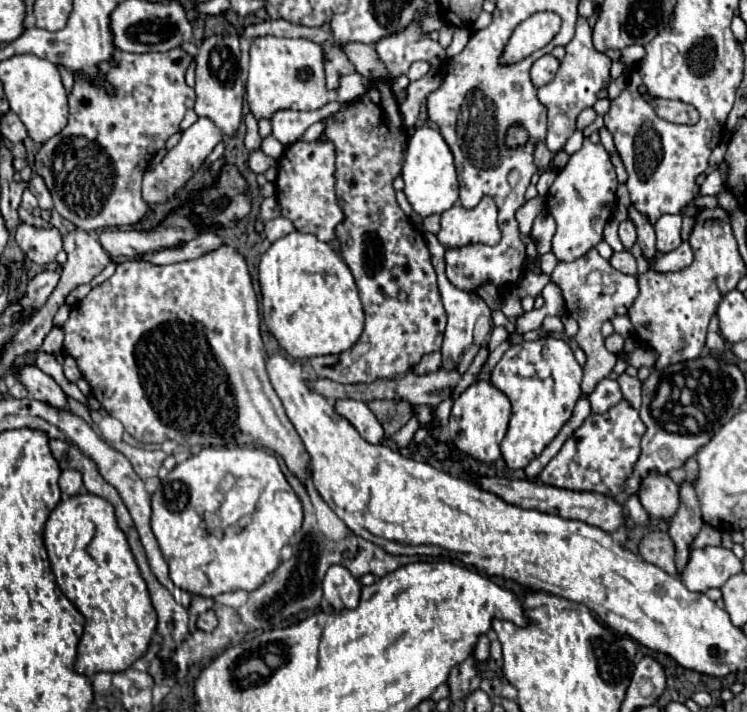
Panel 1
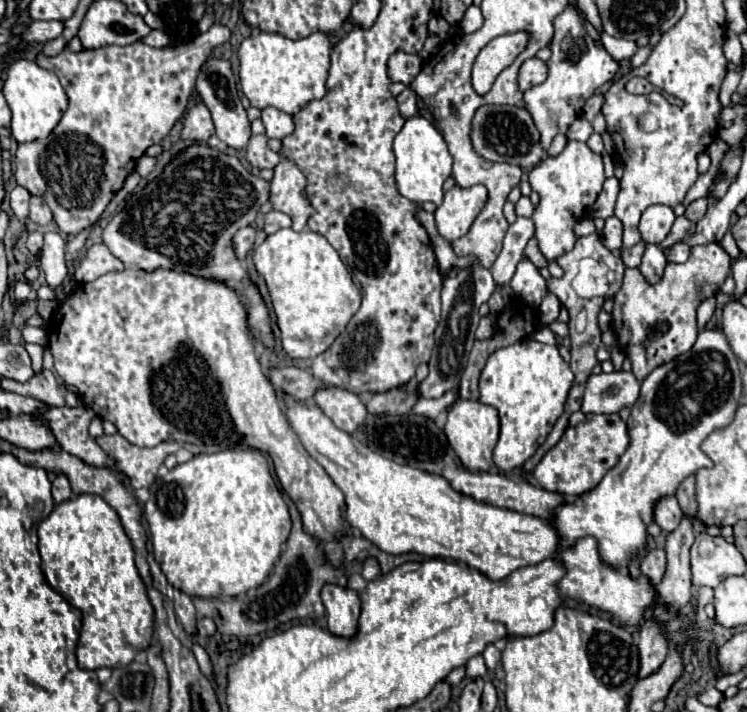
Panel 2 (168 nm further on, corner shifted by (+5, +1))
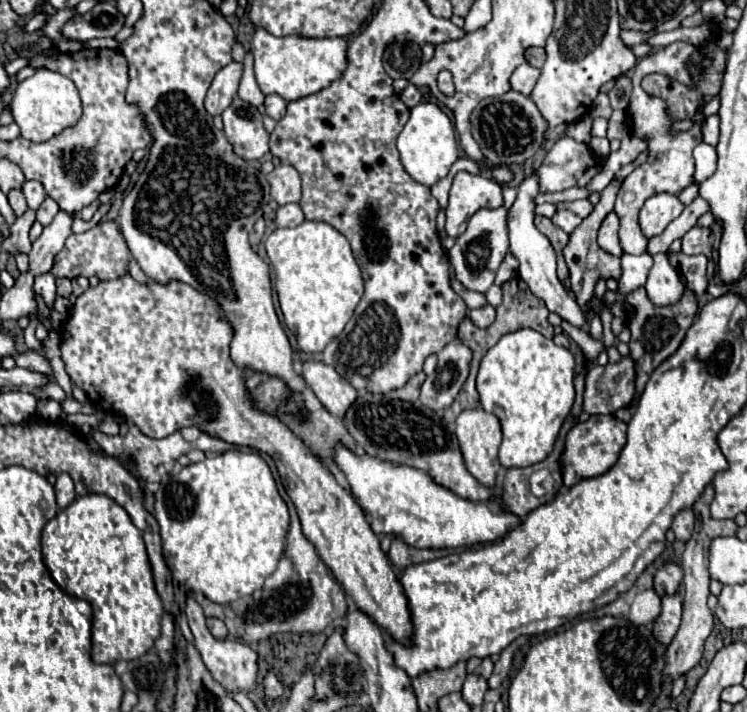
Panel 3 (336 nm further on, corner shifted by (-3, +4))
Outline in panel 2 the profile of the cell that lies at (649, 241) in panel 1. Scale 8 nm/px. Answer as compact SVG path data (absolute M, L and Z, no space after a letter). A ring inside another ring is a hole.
M646 244L646 250L644 250L644 256L642 256L642 264L640 264L640 272L644 274L644 278L648 282L652 282L652 284L658 282L662 278L664 266L666 266L666 256L660 250L660 246Z

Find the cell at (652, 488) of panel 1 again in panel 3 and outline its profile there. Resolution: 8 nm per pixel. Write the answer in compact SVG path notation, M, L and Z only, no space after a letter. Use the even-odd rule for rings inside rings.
M684 509L674 517L672 531L674 531L676 539L682 541L682 543L686 543L692 537L692 531L694 531L694 513L692 513L692 509Z

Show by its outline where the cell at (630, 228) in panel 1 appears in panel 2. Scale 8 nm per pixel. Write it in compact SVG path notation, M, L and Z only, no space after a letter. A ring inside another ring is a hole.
M610 216L606 220L606 226L602 230L602 244L610 250L622 248L622 222L616 216Z

